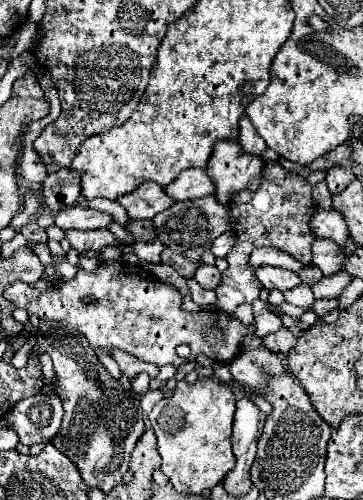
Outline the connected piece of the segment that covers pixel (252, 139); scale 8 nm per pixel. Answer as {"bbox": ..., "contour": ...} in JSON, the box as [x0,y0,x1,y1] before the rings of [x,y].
{"bbox":[238,115,268,155],"contour":[[[246,115],[240,119],[240,137],[238,137],[238,143],[240,143],[242,151],[248,153],[248,155],[262,155],[262,151],[268,147],[264,143],[264,139],[256,133],[256,129],[252,127],[252,123],[248,121]]]}

